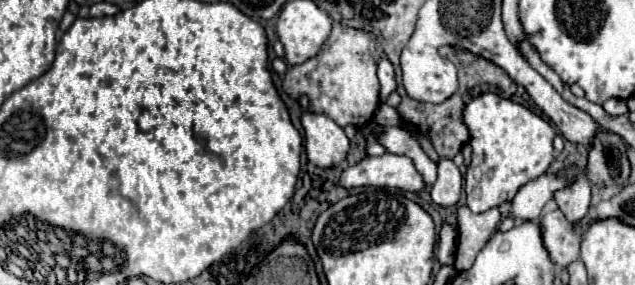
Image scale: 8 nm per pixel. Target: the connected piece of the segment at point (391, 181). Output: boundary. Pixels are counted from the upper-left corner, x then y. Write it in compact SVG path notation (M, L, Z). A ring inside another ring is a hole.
M385 152L383 156L377 156L377 158L367 156L361 162L345 168L341 172L339 186L343 186L343 188L391 186L391 188L401 188L401 190L409 190L409 192L421 192L425 184L421 180L419 172L415 170L411 158Z

